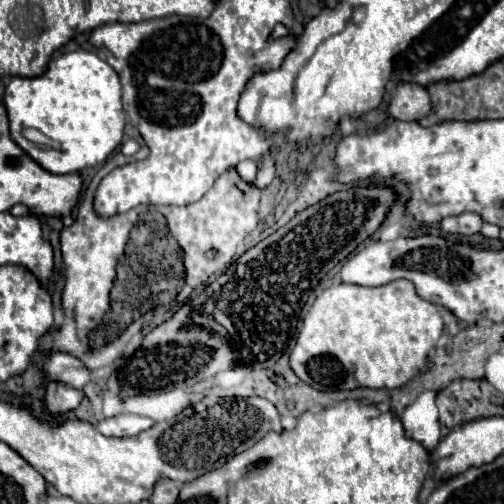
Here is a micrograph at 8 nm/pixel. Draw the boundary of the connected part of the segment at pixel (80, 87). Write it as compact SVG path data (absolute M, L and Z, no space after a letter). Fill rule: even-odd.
M75 50L69 54L61 54L49 60L47 70L41 76L35 78L21 78L13 76L7 82L3 102L9 112L9 126L11 126L11 138L45 170L53 174L69 174L69 172L79 172L83 168L95 166L105 162L105 158L121 144L123 138L123 128L125 128L125 110L121 106L121 82L117 72L101 60L97 54L87 52L87 50ZM23 128L37 128L43 132L47 138L55 140L61 144L61 148L51 148L51 146L41 146L25 140L21 136Z

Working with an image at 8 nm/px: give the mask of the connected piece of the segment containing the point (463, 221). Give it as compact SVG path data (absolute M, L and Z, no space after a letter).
M465 212L461 216L449 216L441 222L441 230L449 234L461 234L461 236L471 236L481 230L483 220L477 214Z

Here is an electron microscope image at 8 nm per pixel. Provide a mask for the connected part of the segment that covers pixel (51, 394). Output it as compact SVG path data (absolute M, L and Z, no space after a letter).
M49 382L47 386L47 396L45 396L45 404L49 408L51 414L59 414L59 412L69 412L73 408L79 406L79 402L83 400L83 390L71 388L63 382Z

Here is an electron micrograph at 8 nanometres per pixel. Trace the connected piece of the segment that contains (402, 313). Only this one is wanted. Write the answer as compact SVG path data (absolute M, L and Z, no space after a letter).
M395 280L379 288L337 284L323 290L305 316L297 344L291 352L291 368L303 382L317 390L353 390L357 386L399 388L419 372L427 370L427 354L437 344L441 332L443 320L437 308L419 298L409 280Z

